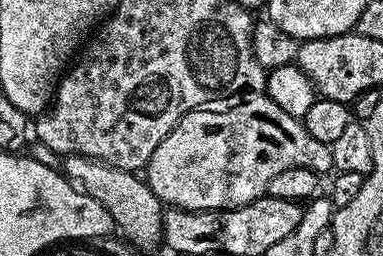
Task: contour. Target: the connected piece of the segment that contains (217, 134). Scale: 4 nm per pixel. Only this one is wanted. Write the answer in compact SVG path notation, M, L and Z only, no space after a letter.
M264 93L244 98L242 101L228 106L226 109L190 111L185 117L181 117L181 121L177 121L177 125L165 137L165 141L161 141L161 145L157 145L157 149L153 149L153 157L149 157L145 168L145 178L149 189L153 189L156 197L168 208L176 211L232 211L235 207L244 207L255 199L264 198L267 195L269 181L273 181L273 177L277 177L277 173L285 173L285 169L293 169L294 167L304 167L316 173L324 173L323 171L330 172L332 170L330 146L317 141L317 137L309 137L309 133L303 128L302 122L298 118L285 113L284 109L281 109L281 106L275 104Z

